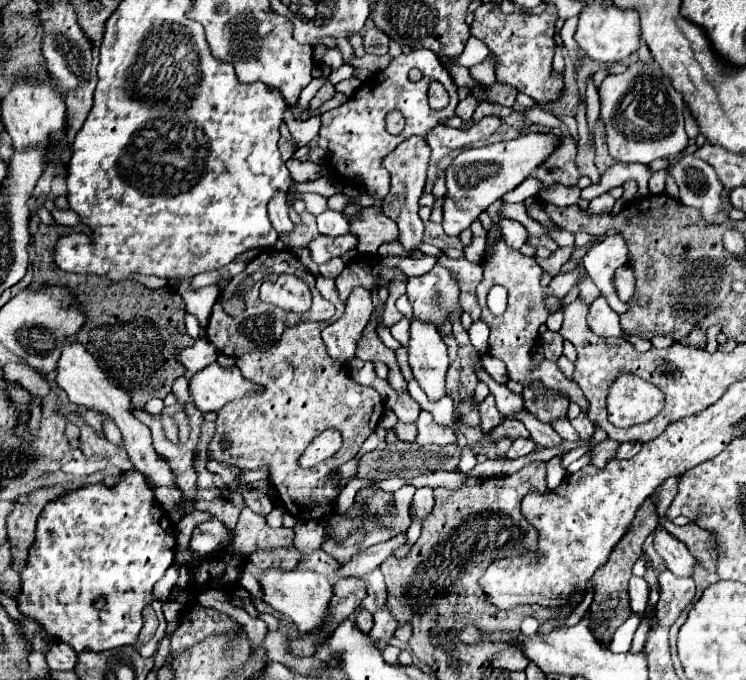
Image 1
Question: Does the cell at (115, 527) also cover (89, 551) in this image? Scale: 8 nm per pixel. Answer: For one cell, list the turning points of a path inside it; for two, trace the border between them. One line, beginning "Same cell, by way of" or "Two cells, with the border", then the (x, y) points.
Same cell, by way of (100, 547)

